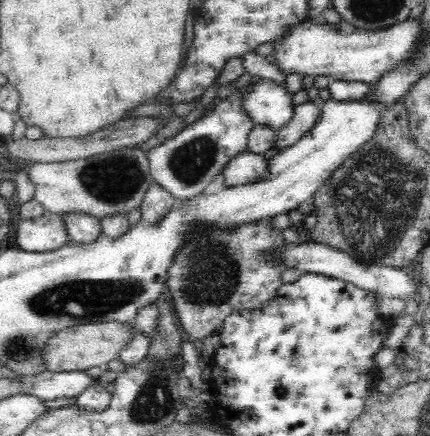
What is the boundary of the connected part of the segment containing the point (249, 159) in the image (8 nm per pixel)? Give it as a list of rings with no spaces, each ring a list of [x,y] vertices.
[[[245,149],[236,156],[230,157],[218,174],[221,177],[221,185],[234,186],[253,182],[261,178],[265,172],[265,158]]]

